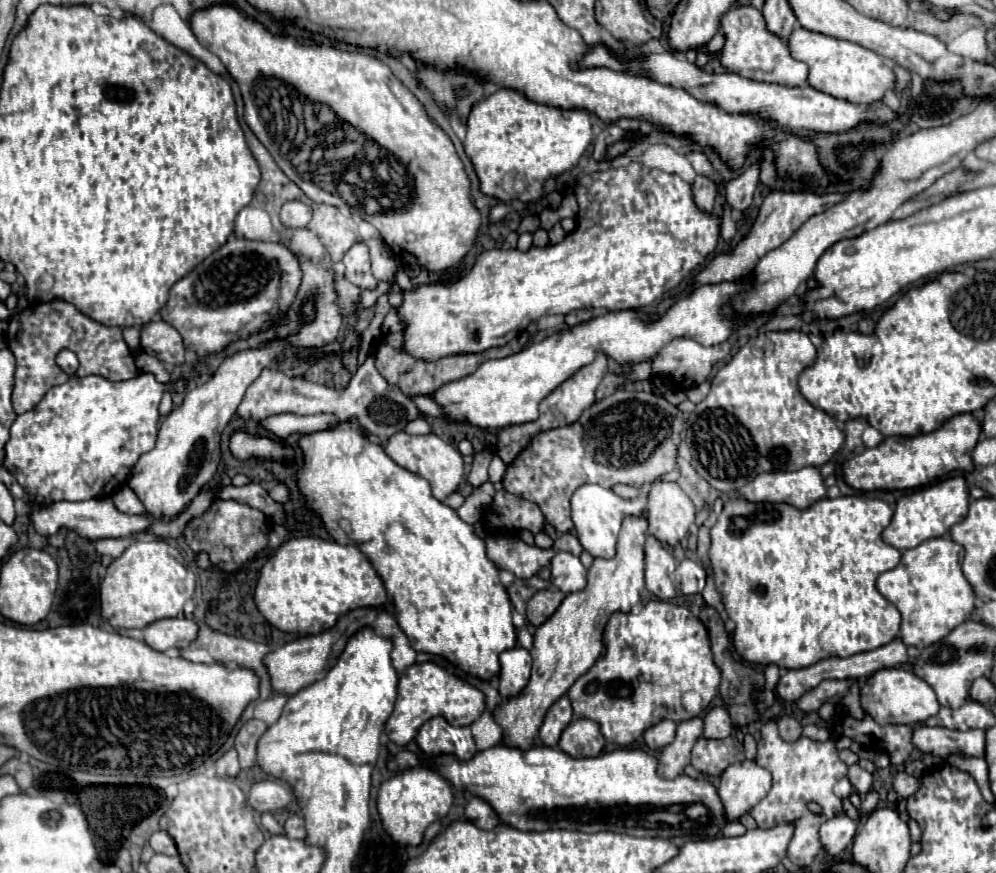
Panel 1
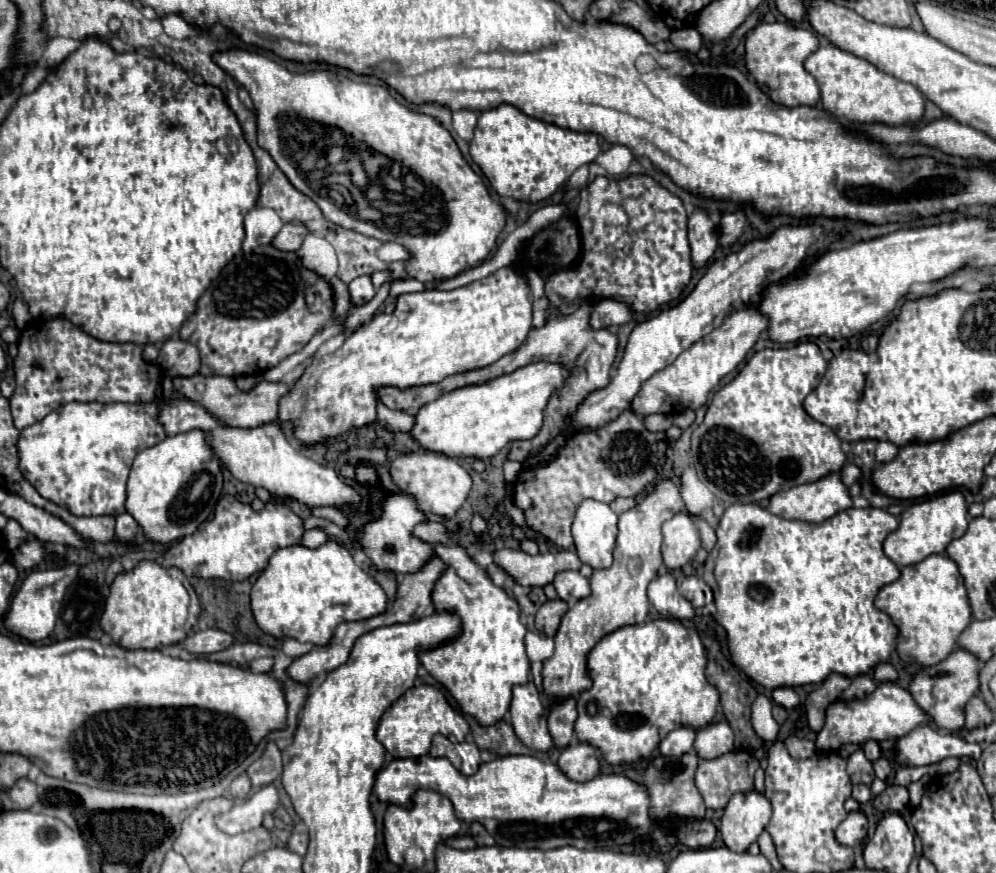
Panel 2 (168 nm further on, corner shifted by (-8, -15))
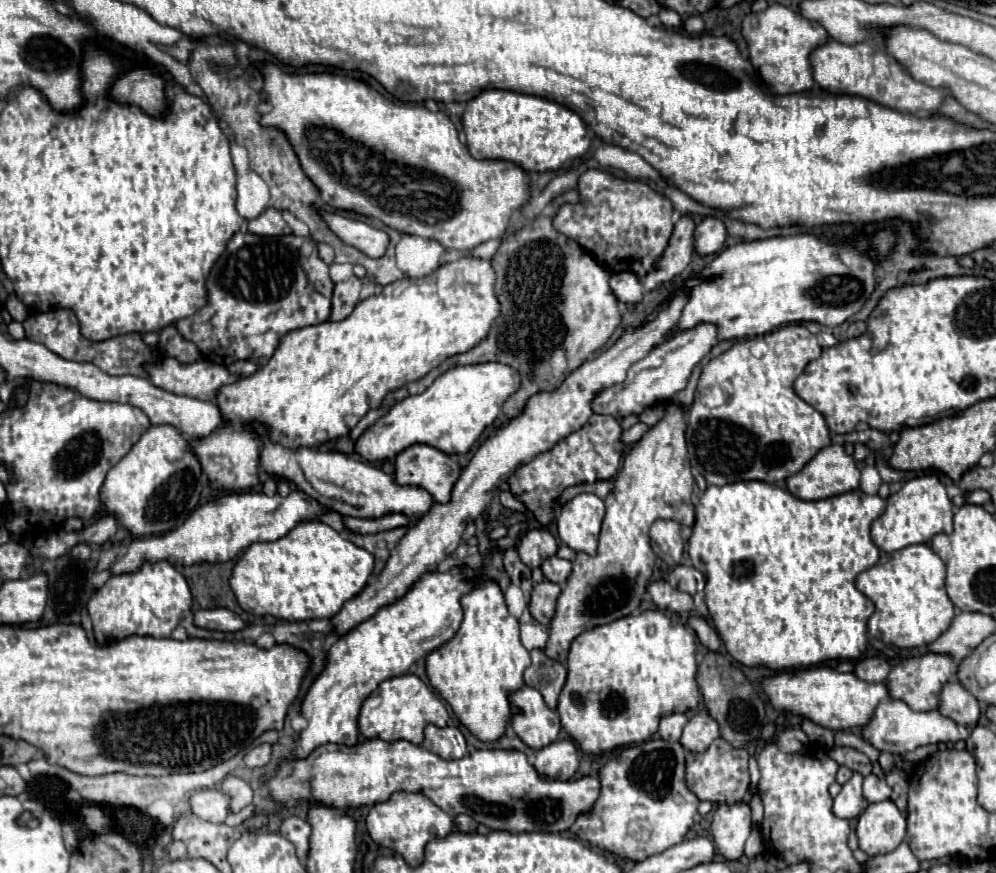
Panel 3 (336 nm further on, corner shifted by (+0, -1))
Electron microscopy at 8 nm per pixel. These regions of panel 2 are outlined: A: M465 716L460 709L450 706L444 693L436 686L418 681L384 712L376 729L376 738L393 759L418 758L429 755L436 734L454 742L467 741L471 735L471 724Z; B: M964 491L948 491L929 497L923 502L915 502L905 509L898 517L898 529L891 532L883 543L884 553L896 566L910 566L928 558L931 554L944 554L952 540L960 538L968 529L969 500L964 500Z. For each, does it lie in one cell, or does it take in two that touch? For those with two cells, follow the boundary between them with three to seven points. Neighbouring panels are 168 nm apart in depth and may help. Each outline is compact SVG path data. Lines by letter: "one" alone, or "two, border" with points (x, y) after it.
A: one
B: one

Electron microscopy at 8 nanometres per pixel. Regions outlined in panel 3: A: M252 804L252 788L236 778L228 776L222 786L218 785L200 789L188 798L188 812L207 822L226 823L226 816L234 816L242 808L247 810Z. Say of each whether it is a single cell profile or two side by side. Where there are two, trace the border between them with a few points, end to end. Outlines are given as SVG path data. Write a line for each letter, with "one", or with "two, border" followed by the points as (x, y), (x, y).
A: two, border (217, 787), (228, 797), (228, 812), (230, 815)

